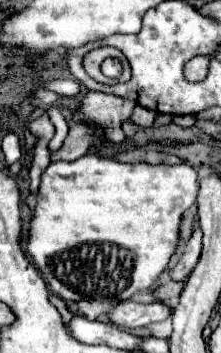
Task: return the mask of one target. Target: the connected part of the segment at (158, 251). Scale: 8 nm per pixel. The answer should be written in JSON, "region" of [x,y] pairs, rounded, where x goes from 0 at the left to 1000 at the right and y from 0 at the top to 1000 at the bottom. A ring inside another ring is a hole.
{"region":[[[380,439],[326,462],[226,462],[190,490],[172,575],[145,592],[118,717],[181,762],[231,830],[290,853],[489,841],[570,853],[606,830],[679,819],[760,756],[814,694],[814,620],[887,575],[887,552],[896,490],[837,462],[796,473],[588,467],[425,439]],[[434,717],[452,717],[452,734],[434,734]],[[235,751],[253,751],[262,802]]]}

